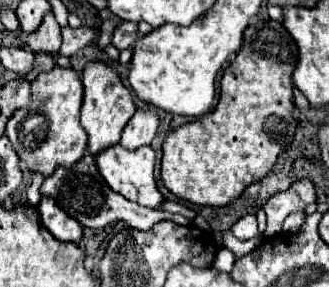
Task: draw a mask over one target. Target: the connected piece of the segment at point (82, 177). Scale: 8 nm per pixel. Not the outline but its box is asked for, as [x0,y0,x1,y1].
[40,154,168,230]

